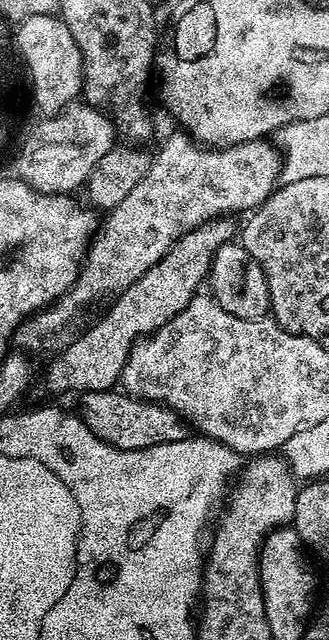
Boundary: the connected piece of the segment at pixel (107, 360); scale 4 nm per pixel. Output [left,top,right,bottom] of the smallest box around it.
[44,215,238,395]

